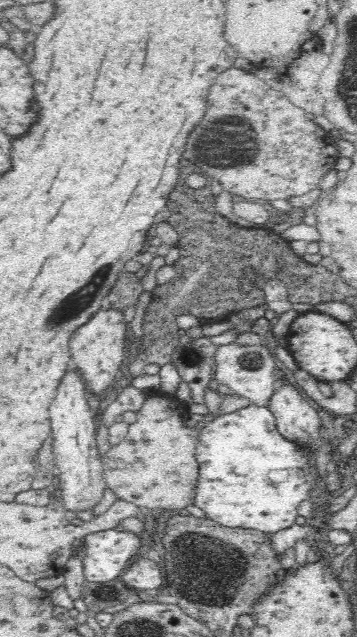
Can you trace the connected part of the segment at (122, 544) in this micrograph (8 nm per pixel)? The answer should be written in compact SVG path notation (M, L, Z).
M122 528L106 529L86 535L83 551L83 574L87 581L105 583L119 576L127 569L139 549L151 543L146 534L140 535Z

